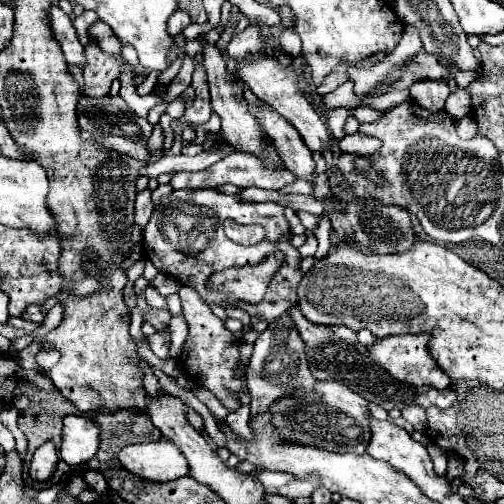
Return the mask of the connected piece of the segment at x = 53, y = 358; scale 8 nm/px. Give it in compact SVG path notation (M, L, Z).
M40 349L36 353L36 363L40 365L42 371L52 369L52 365L56 365L60 359L60 353L56 353L56 349Z

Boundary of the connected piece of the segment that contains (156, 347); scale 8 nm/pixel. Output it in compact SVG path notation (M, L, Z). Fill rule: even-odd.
M156 333L148 337L152 353L156 353L158 359L170 359L170 335L168 333Z

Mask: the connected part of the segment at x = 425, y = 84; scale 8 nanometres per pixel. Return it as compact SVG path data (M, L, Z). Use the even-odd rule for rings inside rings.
M444 79L418 81L410 87L412 99L430 111L442 111L444 109L444 101L446 101L448 91L450 91L450 87Z

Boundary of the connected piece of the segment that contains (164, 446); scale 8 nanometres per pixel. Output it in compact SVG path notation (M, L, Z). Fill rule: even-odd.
M166 439L128 445L118 453L118 461L122 469L148 481L164 483L186 475L184 455Z

